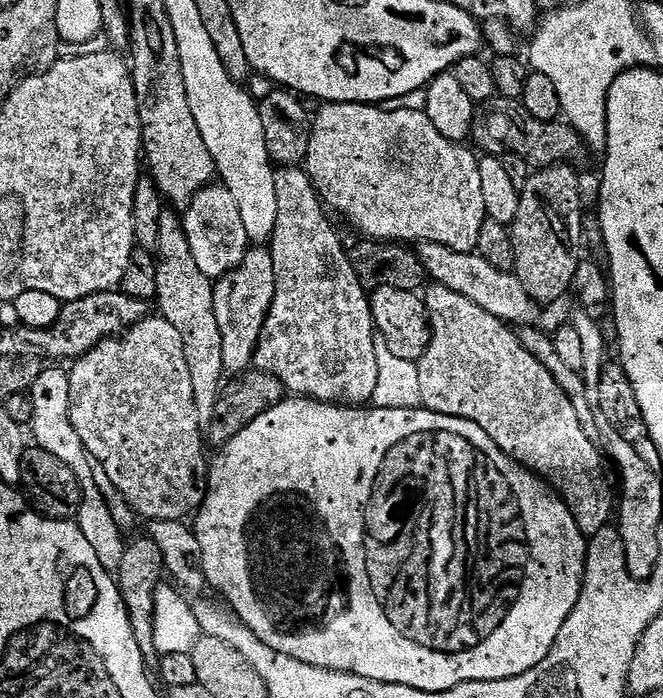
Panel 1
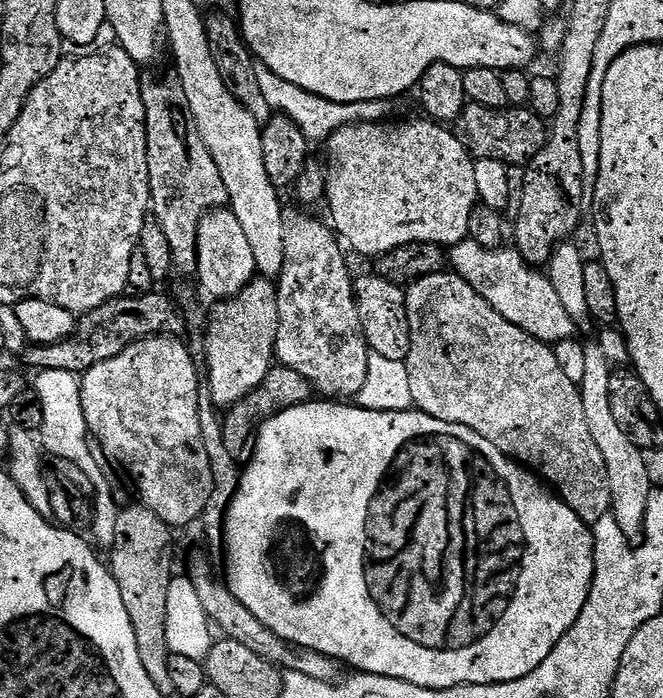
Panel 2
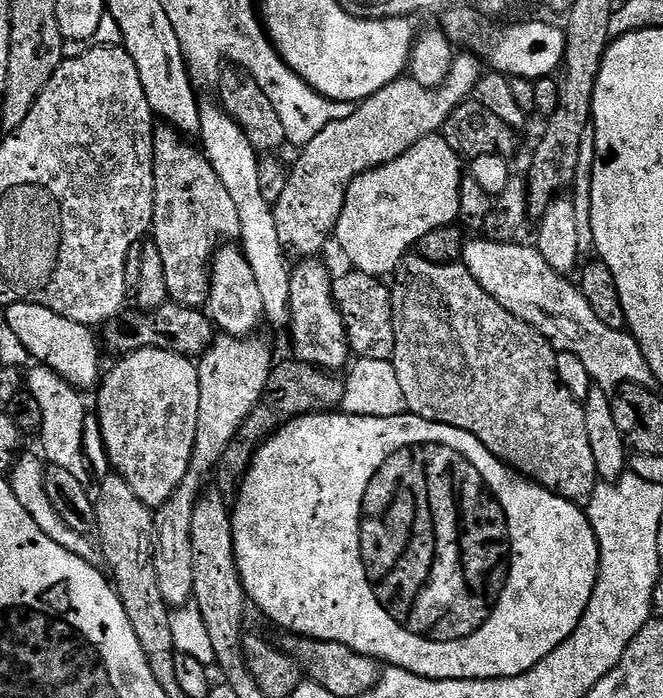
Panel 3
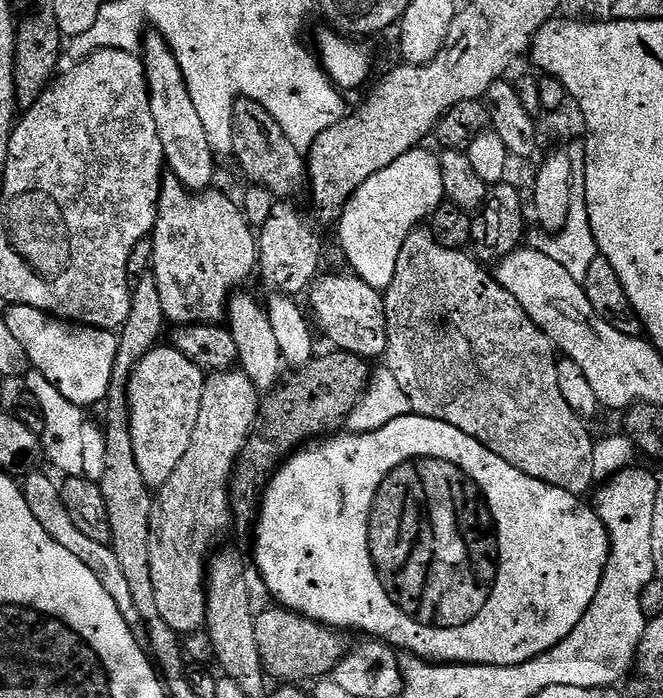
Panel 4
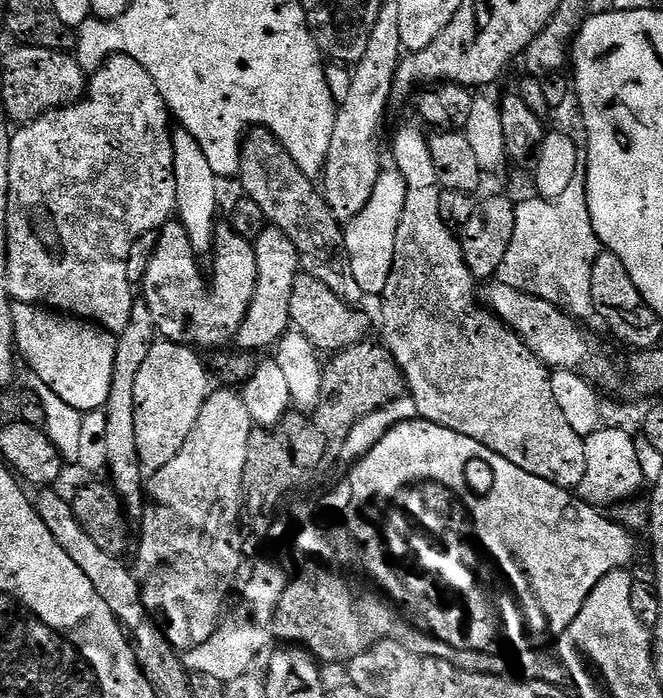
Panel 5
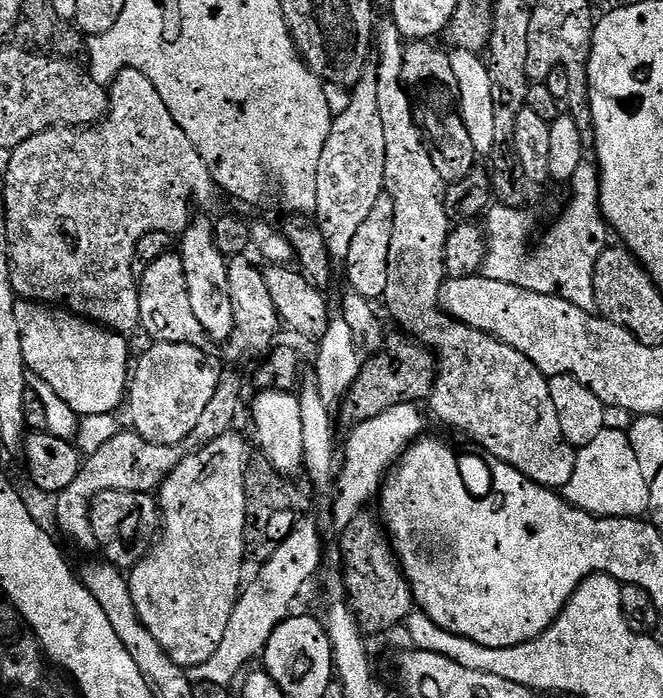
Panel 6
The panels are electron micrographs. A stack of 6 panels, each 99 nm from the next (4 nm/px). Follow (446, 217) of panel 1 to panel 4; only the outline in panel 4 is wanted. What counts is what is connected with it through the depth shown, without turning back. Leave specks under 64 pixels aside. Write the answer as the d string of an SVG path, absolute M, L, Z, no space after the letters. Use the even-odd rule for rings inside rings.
M412 148L398 162L390 162L386 170L378 170L374 178L366 178L338 217L340 246L352 267L349 269L375 288L387 290L394 282L398 254L402 254L406 238L445 203L439 155L426 149Z

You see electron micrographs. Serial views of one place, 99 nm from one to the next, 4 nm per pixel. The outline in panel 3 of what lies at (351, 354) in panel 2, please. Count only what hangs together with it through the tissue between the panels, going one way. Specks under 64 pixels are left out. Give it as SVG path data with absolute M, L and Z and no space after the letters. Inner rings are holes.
M304 258L297 263L300 265L295 265L292 268L292 277L290 278L290 333L292 332L292 348L296 351L293 352L295 359L301 360L304 364L313 364L316 368L340 370L340 367L343 369L349 363L348 335L344 325L344 315L338 310L338 306L332 297L333 273L328 273L328 268L322 261L323 259L320 258Z

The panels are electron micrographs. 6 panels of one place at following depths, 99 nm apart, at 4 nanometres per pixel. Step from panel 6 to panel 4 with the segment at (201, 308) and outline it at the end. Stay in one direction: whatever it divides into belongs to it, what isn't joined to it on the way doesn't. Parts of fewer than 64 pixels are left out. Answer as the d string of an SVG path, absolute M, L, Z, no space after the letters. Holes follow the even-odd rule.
M152 30L142 41L142 59L148 83L150 114L154 114L154 126L158 126L158 138L162 142L167 171L177 176L191 192L211 189L218 156L206 139L206 129L202 127L198 110L190 98L190 90L186 90L186 78L182 78L182 66L178 66L174 50L170 50L159 32Z

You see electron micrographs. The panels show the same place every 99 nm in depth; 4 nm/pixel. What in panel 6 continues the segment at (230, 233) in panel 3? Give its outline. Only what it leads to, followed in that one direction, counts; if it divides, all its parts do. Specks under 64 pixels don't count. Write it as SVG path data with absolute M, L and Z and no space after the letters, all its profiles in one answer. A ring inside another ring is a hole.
M175 251L165 252L164 256L150 265L138 281L138 287L140 328L149 336L149 341L157 344L185 344L202 349L209 347L208 335L202 330L198 318L194 318L194 309L190 307L190 294L186 290L186 270ZM232 258L228 260L228 277L230 298L234 302L234 331L226 342L228 356L232 360L267 357L274 347L276 331L281 331L282 321L276 312L274 298L270 298L263 271L259 267L256 269L248 258Z

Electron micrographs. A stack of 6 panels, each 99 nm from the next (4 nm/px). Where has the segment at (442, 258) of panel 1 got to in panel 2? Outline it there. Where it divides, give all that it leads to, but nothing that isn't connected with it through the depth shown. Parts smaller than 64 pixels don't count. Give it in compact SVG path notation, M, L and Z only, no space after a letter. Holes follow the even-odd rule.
M463 240L451 245L448 252L448 264L451 271L466 282L470 282L470 286L474 286L474 290L478 290L478 294L482 294L482 298L486 298L486 302L490 302L490 306L494 306L494 310L498 310L498 314L502 314L502 318L506 318L506 322L514 322L514 326L518 326L518 330L526 330L526 334L538 338L544 344L553 346L563 340L571 340L577 335L578 325L570 318L570 314L566 314L566 309L562 306L562 301L558 298L547 275L539 267L527 264L520 257L520 253L511 247L487 248L478 246L478 242L473 240Z

